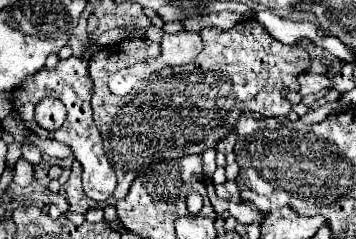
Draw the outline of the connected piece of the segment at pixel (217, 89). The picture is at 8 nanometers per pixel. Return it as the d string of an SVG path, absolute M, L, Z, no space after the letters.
M255 18L241 20L237 26L231 30L219 30L219 28L203 28L199 32L203 38L203 50L197 56L195 62L189 62L185 66L173 66L173 68L163 68L153 72L149 78L139 82L139 88L135 88L131 94L125 96L115 96L109 90L109 76L125 66L133 66L137 62L147 62L149 58L157 58L161 48L159 44L151 40L121 40L117 44L101 48L97 54L91 56L89 60L89 72L91 80L95 84L93 88L93 118L95 124L103 136L103 146L105 154L109 156L109 162L113 164L113 170L117 174L117 188L109 200L103 200L101 204L89 200L83 192L81 174L82 166L74 160L71 166L69 181L65 184L65 194L69 203L70 212L81 212L85 214L89 208L105 208L109 204L115 204L117 200L125 198L133 180L141 170L145 170L153 160L177 160L181 156L195 156L203 154L205 150L213 148L221 136L231 134L233 124L239 120L239 110L241 112L261 112L263 116L287 116L291 112L291 102L285 98L285 92L297 90L297 76L307 72L311 60L307 50L299 46L287 46L275 40Z

